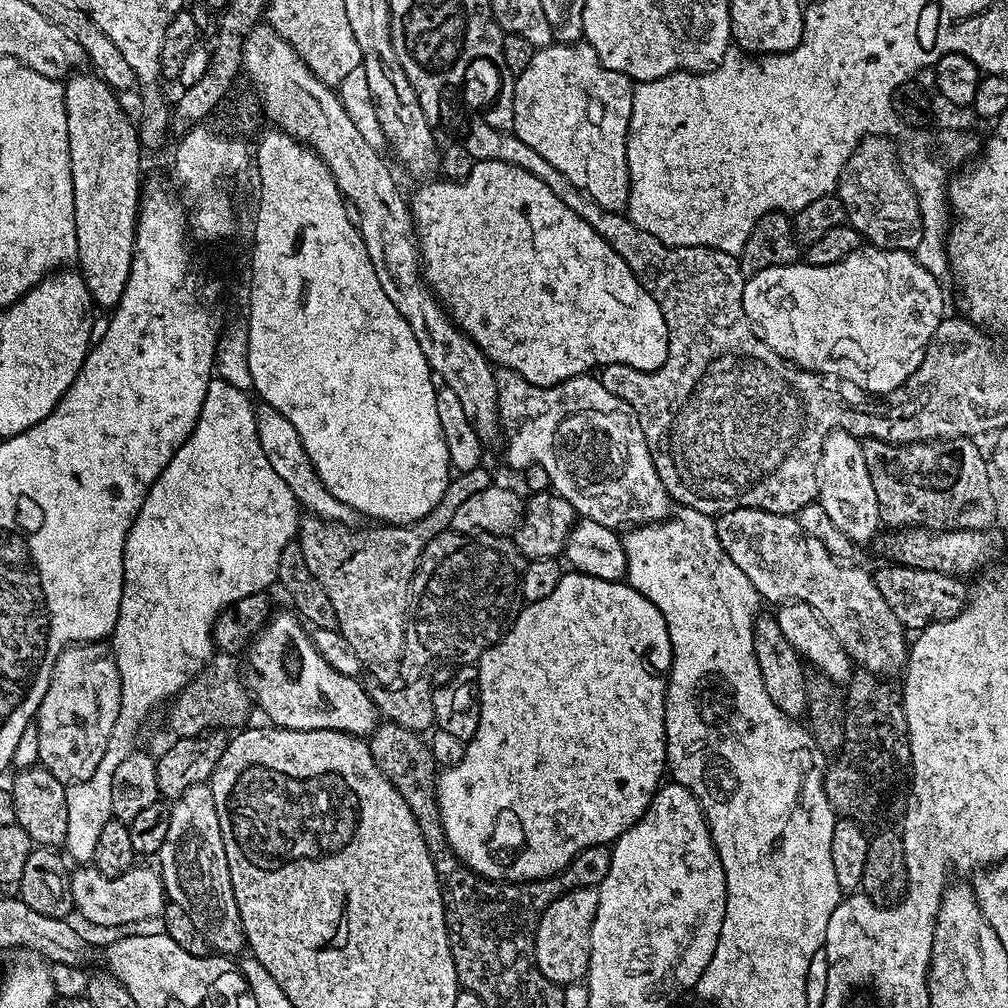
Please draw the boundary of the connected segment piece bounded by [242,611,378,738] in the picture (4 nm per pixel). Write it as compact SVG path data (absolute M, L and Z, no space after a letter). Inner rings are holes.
M288 612L277 616L275 613L246 649L248 661L243 661L242 679L255 707L257 704L278 728L299 732L329 728L361 738L371 736L378 723L378 713L369 689L364 689L355 676L338 674L318 654L300 617Z

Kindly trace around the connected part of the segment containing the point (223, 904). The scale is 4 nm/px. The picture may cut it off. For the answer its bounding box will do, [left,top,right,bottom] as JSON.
[158,783,244,954]

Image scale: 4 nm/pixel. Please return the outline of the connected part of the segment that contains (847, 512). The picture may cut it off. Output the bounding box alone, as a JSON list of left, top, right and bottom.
[818,428,882,546]

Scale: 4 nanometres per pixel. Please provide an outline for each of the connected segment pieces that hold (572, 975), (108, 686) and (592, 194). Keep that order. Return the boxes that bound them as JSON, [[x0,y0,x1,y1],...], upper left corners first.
[[536,888,599,986],[34,643,120,786],[511,42,633,213]]

